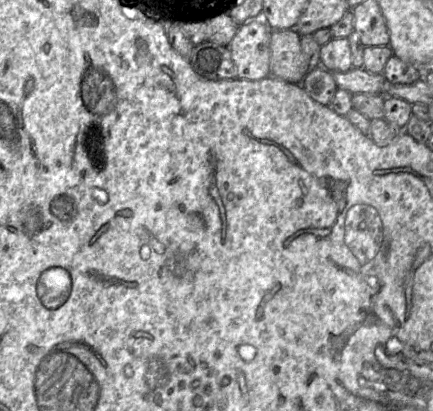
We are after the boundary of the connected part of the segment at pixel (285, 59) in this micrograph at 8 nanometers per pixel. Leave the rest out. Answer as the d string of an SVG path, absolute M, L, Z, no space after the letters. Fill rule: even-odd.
M295 29L271 30L270 75L301 84L308 66L301 49L301 35Z

